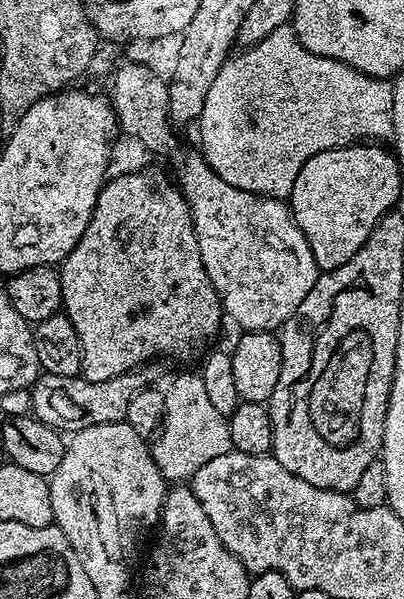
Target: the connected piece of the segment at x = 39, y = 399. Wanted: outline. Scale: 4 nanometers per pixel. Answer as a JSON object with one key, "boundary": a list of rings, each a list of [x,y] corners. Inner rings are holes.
{"boundary":[[[159,365],[137,366],[122,376],[110,376],[110,380],[86,380],[82,376],[71,378],[41,373],[30,388],[30,413],[42,424],[61,432],[75,432],[95,425],[123,422],[129,411],[130,400],[143,389],[160,382],[160,370],[156,366]]]}

